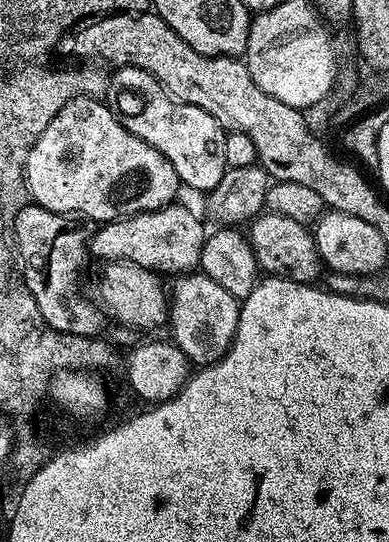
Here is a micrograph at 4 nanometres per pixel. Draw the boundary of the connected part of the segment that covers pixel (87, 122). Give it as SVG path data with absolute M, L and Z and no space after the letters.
M90 95L88 97L75 97L67 102L55 115L55 119L49 124L47 131L43 131L41 138L31 147L25 163L25 188L28 196L33 196L30 198L45 209L50 209L56 213L80 215L93 223L117 221L121 217L139 215L143 211L155 211L164 205L174 204L176 197L173 196L176 195L177 189L179 190L175 167L171 167L171 163L167 163L167 159L163 155L159 155L159 151L155 151L155 147L151 147L151 143L143 143L143 139L139 139L139 135L131 135L131 131L127 131L127 127L121 125L117 114L113 112L112 108L104 100L101 100L101 102L96 101L97 99L96 96Z

